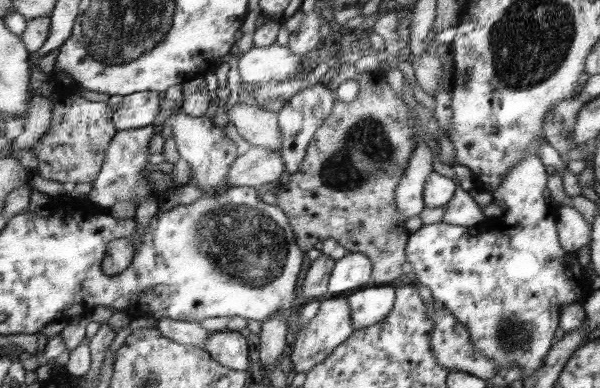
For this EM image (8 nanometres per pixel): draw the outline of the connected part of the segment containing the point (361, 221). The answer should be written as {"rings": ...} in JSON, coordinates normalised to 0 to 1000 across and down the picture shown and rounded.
{"rings":[[[582,152],[543,222],[560,235],[565,216],[585,204],[598,214],[593,253],[583,265],[562,253],[553,291],[537,314],[513,371],[500,441],[485,448],[478,477],[465,479],[462,528],[483,562],[488,593],[493,595],[493,621],[510,652],[528,624],[557,613],[580,652],[602,652],[617,665],[620,727],[625,737],[635,737],[662,722],[673,698],[675,629],[680,629],[678,613],[683,608],[675,593],[675,559],[660,523],[660,487],[685,415],[693,361],[688,361],[675,263],[662,250],[642,196],[635,196],[635,183],[598,188]]]}

